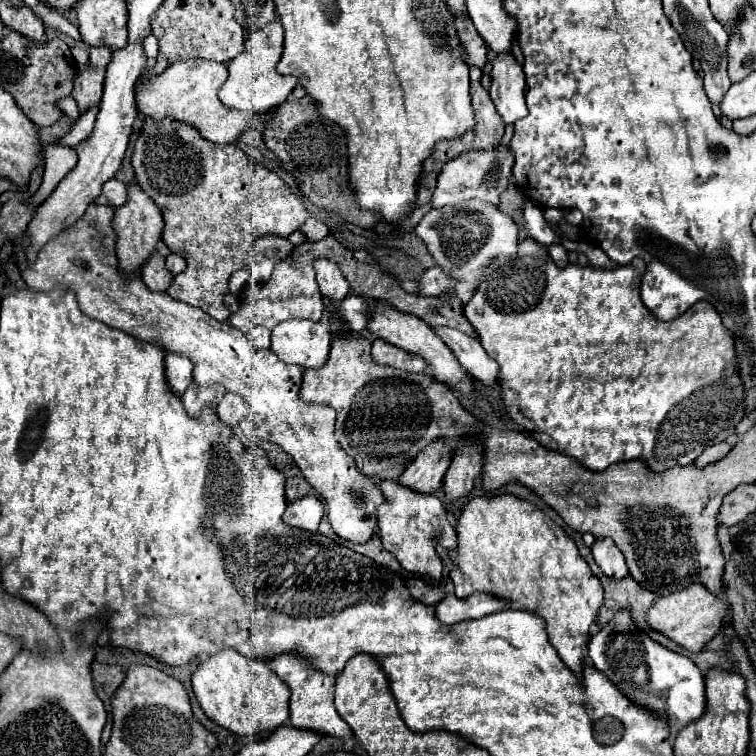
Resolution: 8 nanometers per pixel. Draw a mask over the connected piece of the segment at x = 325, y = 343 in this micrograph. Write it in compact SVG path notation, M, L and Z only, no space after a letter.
M289 319L285 323L279 323L271 333L271 351L285 363L295 363L303 369L319 369L329 359L329 347L331 347L331 335L329 327L325 327L325 321L305 321L305 319Z

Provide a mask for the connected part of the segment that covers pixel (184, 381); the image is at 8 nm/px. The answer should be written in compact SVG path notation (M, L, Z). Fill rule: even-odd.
M173 353L165 355L165 379L175 395L181 397L185 389L191 385L193 379L191 371L193 363L189 363L189 359L185 359L183 355L173 355Z

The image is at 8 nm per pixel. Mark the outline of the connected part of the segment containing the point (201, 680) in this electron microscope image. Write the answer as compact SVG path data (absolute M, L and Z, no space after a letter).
M235 649L205 657L193 673L193 691L205 715L237 735L275 731L289 721L289 687L265 663L253 661Z

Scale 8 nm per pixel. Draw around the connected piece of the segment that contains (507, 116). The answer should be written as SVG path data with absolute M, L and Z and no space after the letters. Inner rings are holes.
M495 55L491 59L491 99L505 125L527 117L525 105L525 75L513 55Z

